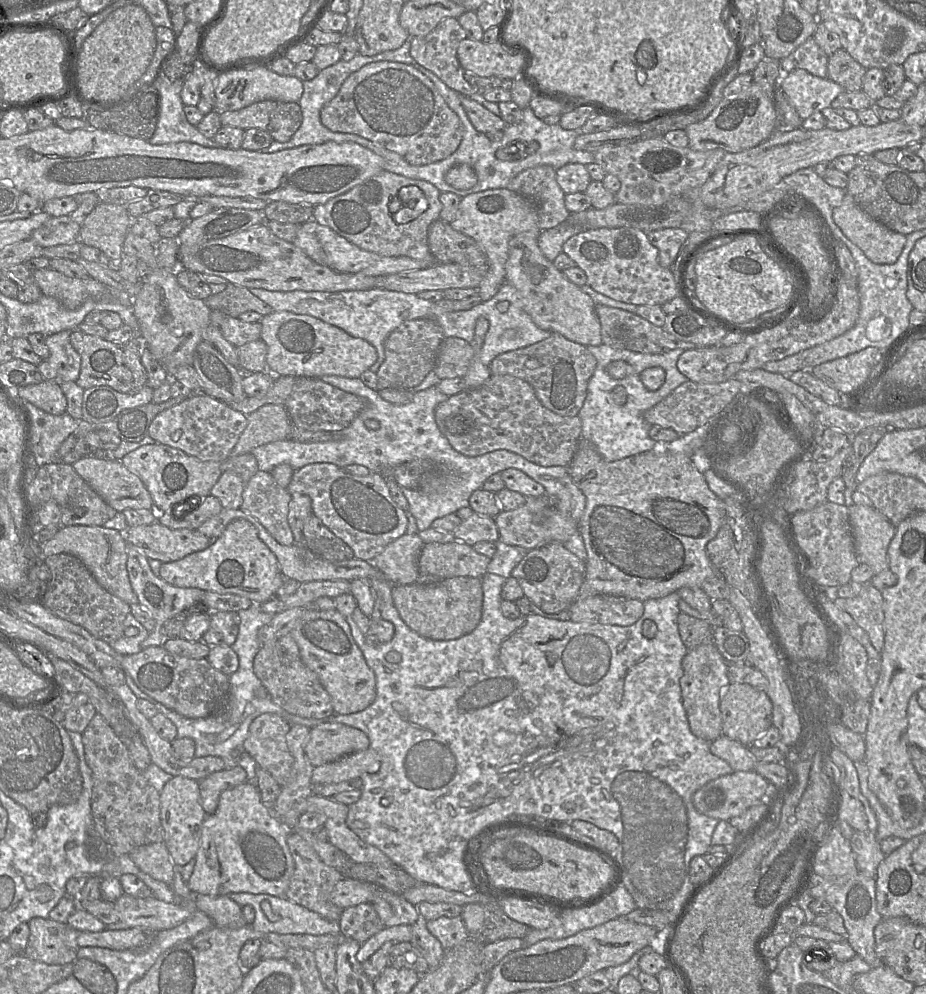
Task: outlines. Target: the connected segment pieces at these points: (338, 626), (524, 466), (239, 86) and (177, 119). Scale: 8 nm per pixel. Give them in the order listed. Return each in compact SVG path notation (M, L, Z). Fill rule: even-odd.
M308 608L290 634L298 645L301 661L314 671L331 698L335 714L360 712L376 698L376 677L354 641L347 618L336 609Z
M431 371L424 380L414 387L413 399L404 405L395 405L381 398L379 391L367 387L360 378L347 378L336 375L319 377L322 381L345 392L357 395L366 402L363 410L342 431L336 434L336 439L325 442L303 443L294 440L279 440L258 446L251 451L257 460L258 469L271 471L279 464L288 464L294 470L313 463L332 463L340 468L351 464L367 467L371 472L391 473L395 467L413 459L430 460L437 465L438 470L448 470L452 475L447 488L439 493L426 495L417 489L402 488L408 501L409 511L416 520L418 531L431 527L432 522L461 508L470 507L471 494L482 488L484 482L493 474L501 473L508 468L515 468L540 483L545 489L545 495L554 499L557 510L561 514L571 515L571 495L561 478L568 474L565 466L544 467L528 461L524 457L504 449L495 450L481 456L468 457L453 449L445 435L440 431L435 421L436 407L447 400L437 387L440 380L434 379ZM367 419L375 419L380 423L378 430L369 430L365 426Z
M255 67L232 71L216 77L214 111L218 114L235 111L263 100L298 103L303 94L303 82L296 76L281 76L270 67Z
M160 71L153 85L161 97L161 111L155 133L149 139L151 144L191 142L204 147L220 147L213 139L201 134L186 119L181 100L183 83L172 82Z

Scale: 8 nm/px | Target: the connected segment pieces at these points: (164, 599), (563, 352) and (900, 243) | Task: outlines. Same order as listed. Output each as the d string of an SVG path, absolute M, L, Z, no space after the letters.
M126 542L126 552L126 568L131 587L138 598L138 602L149 610L155 620L155 627L142 642L141 648L162 646L167 639L163 633L164 623L178 613L185 611L192 604L202 602L204 590L199 588L180 588L167 583L152 572L148 565L148 558L131 543Z
M559 333L532 345L496 356L489 365L491 375L511 375L529 383L540 403L561 416L578 415L586 398L588 381L597 361L586 346L570 341Z
M847 192L841 205L833 209L832 217L844 235L857 245L873 263L893 264L899 258L905 246L907 235L895 232L870 217L855 203L853 197Z

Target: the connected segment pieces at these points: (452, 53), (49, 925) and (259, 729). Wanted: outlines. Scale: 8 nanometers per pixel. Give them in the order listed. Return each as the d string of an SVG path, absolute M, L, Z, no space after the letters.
M455 17L443 19L437 27L425 37L411 37L410 54L413 59L438 76L448 87L453 89L459 94L470 97L472 100L477 100L477 92L466 81L464 74L465 71L460 65L457 57L457 47L461 40L466 38L466 32L459 24Z
M48 918L28 922L29 938L22 954L49 965L74 963L78 946L75 931L67 923Z
M275 713L253 720L243 747L259 767L269 772L281 786L292 770L294 757L286 740L291 724Z

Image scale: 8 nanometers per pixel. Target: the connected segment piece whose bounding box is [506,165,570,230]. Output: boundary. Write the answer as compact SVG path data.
M552 166L526 169L512 178L506 188L536 204L540 230L554 228L569 216L564 204L565 193L556 181L556 170Z

